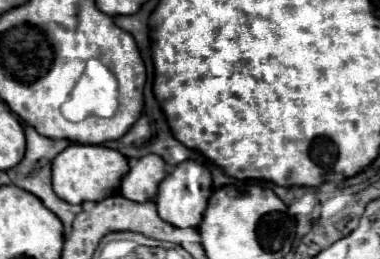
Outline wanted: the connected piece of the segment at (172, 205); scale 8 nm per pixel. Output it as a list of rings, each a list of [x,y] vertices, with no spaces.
[[[195,160],[181,162],[161,184],[157,194],[157,210],[165,222],[171,222],[179,228],[197,228],[203,220],[203,210],[207,208],[207,200],[211,196],[211,172],[197,164]]]

